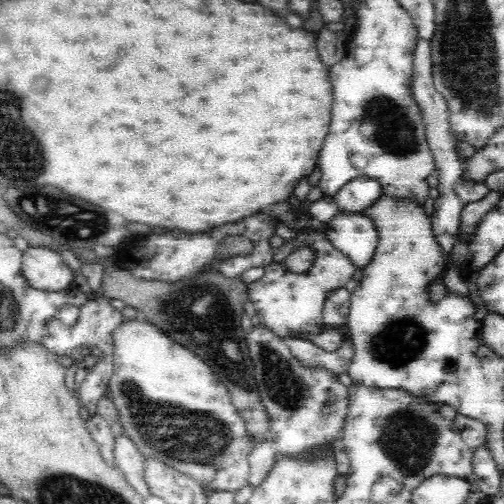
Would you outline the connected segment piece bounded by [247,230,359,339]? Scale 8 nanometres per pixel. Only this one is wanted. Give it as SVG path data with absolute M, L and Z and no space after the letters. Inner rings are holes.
M311 230L308 234L300 232L294 236L294 238L285 241L280 248L274 251L273 263L265 266L264 270L264 275L258 281L250 283L247 287L249 288L249 300L252 300L261 324L281 339L294 337L297 331L318 334L324 330L326 327L323 323L325 297L332 292L332 290L346 288L346 283L359 274L358 268L354 266L354 263L329 241L327 235L320 234L315 230ZM303 247L311 248L314 252L315 259L306 272L298 273L295 271L292 260L294 259L296 251Z

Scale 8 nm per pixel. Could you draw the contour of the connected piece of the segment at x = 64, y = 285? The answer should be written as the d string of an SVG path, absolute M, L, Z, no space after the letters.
M29 246L22 252L21 272L38 291L59 292L74 286L74 271L51 248Z

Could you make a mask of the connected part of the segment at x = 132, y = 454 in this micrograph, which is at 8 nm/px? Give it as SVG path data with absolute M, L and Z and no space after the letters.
M126 434L115 437L113 450L113 462L125 476L128 484L136 490L140 496L148 496L150 487L144 479L144 457L140 454L135 442Z

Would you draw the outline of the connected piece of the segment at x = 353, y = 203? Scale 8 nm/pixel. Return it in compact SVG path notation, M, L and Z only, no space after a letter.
M360 176L344 184L333 199L339 212L360 213L370 208L383 193L382 185L376 179Z

